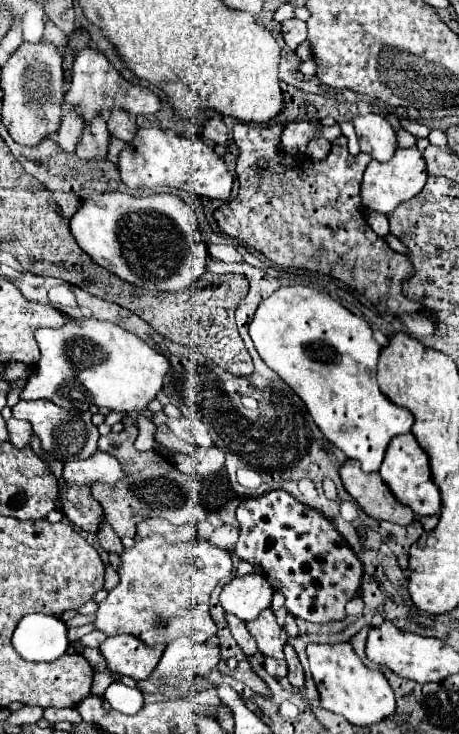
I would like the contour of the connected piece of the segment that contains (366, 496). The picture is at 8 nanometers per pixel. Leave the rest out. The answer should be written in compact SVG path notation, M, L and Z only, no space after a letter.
M347 459L341 469L341 479L347 489L347 493L359 503L359 507L375 517L375 519L385 519L397 525L409 525L415 517L415 513L397 501L393 491L383 483L381 475L375 473L365 473L359 467L359 461Z

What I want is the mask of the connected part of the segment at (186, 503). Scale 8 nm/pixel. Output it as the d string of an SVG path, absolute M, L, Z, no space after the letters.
M121 431L121 433L109 433L99 439L99 449L103 453L113 455L123 471L125 479L109 485L109 483L91 483L91 495L101 503L103 515L109 521L109 525L115 529L119 537L135 537L135 525L143 521L145 517L163 517L171 521L173 525L195 525L196 533L193 539L205 539L216 547L225 551L235 550L239 537L239 529L231 524L224 524L221 534L213 534L214 527L206 519L206 508L199 503L199 497L195 493L195 479L181 469L175 467L173 459L151 449L151 451L137 451L133 445L133 439Z

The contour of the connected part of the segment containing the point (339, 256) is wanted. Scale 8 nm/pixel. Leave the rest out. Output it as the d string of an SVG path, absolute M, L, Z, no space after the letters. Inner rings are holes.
M235 123L233 143L239 149L237 177L241 187L233 201L225 201L215 209L213 217L219 229L261 251L277 265L319 271L343 283L367 283L369 295L377 295L377 309L383 313L399 315L423 309L409 299L401 303L403 293L399 285L411 275L411 263L367 225L361 203L361 179L371 155L349 155L347 139L341 135L333 141L333 149L323 161L305 155L293 157L281 147L281 133L283 123L271 127L261 123ZM259 161L267 161L267 167L259 169Z

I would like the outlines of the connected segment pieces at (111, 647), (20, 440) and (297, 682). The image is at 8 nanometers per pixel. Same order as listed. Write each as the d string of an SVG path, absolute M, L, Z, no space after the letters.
M115 635L107 637L99 649L113 673L143 681L149 679L157 667L165 647L145 647L145 643L133 639L131 635Z
M11 417L7 421L7 431L9 431L9 441L15 445L15 447L23 447L29 443L29 437L33 435L33 429L27 421L19 421L15 417Z
M291 645L285 647L285 661L287 661L287 667L289 667L289 673L287 673L287 679L293 687L303 687L305 683L305 677L303 677L303 667L297 659L297 653L293 651Z

